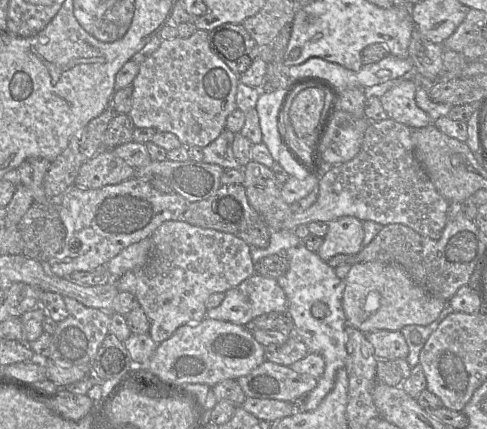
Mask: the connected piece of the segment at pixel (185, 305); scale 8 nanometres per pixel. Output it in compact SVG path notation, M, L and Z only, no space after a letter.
M175 220L163 222L150 238L152 247L146 264L112 281L119 291L129 292L137 298L149 319L149 334L157 344L171 337L179 327L202 321L207 313L205 302L211 294L225 293L255 273L250 246L233 234Z

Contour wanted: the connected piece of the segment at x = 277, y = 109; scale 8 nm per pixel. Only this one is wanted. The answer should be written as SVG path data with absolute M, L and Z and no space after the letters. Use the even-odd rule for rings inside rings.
M286 89L261 93L255 107L259 116L262 142L267 146L274 163L278 163L279 160L281 140L278 132L278 120L286 101L286 95Z

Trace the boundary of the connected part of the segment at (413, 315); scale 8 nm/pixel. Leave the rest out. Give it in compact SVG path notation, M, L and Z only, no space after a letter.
M377 261L355 263L351 265L344 282L342 307L347 325L363 333L400 331L408 325L429 325L448 303L416 284L406 270L397 264Z

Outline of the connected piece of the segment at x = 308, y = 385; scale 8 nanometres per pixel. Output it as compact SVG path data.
M265 360L250 373L238 378L237 382L246 397L292 402L314 389L318 379Z

